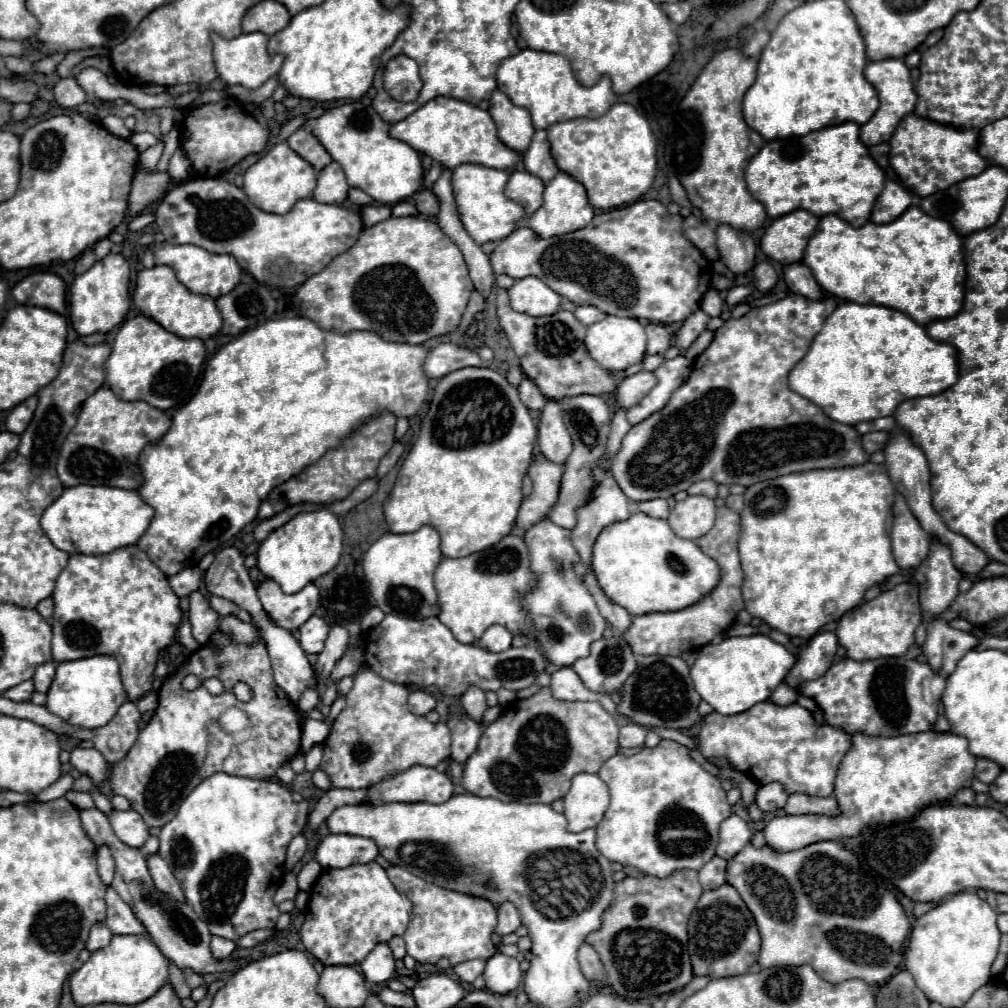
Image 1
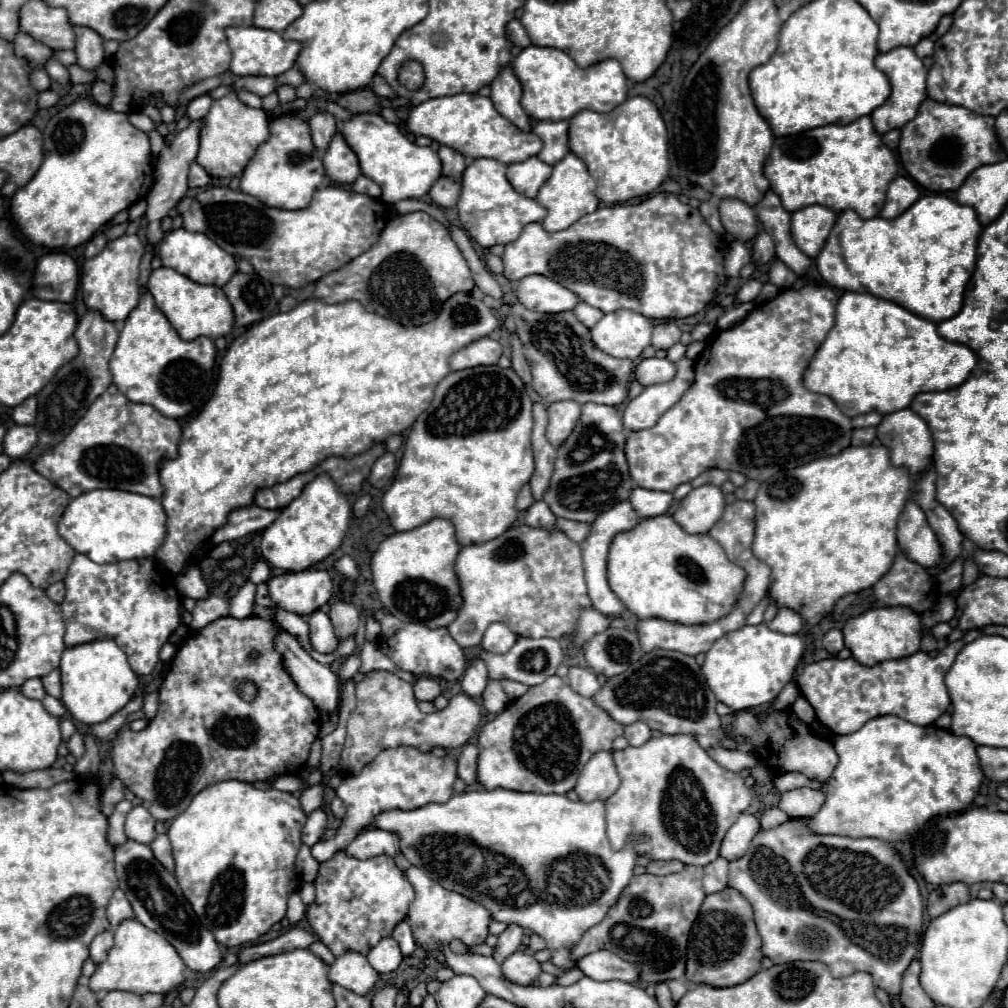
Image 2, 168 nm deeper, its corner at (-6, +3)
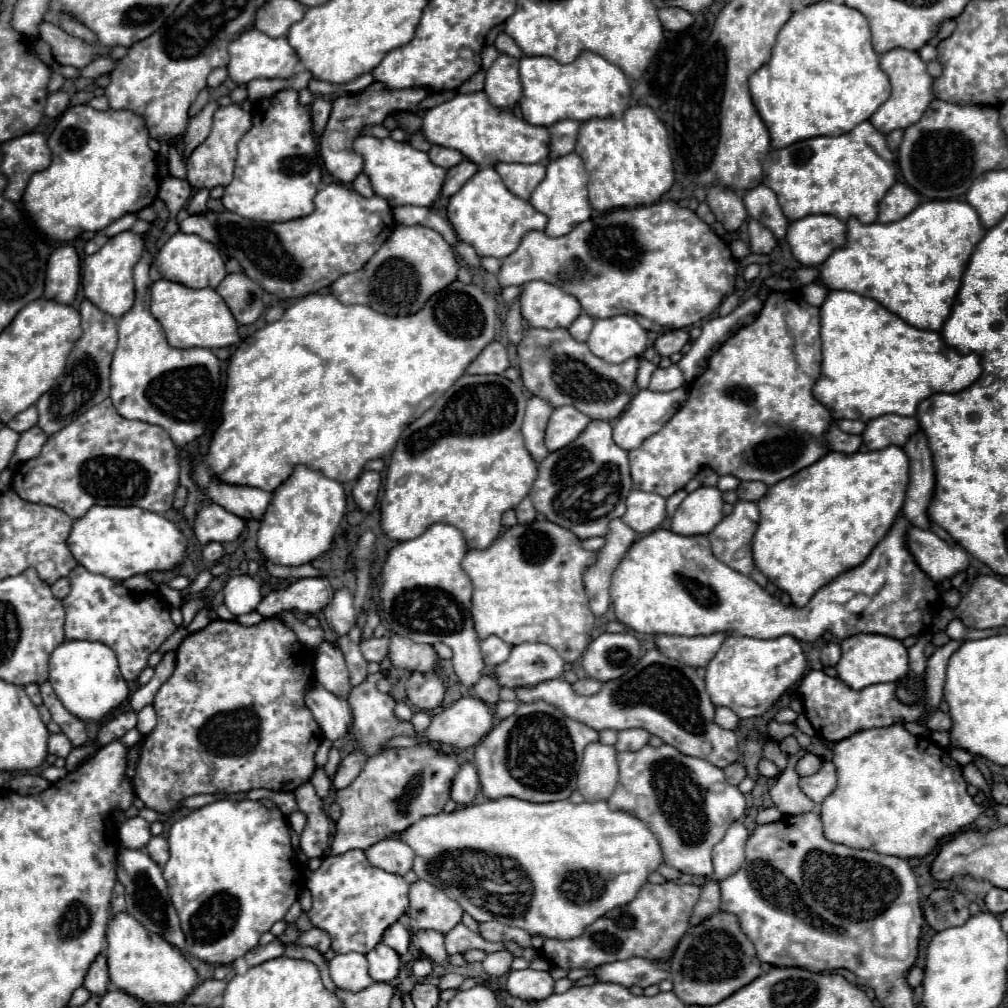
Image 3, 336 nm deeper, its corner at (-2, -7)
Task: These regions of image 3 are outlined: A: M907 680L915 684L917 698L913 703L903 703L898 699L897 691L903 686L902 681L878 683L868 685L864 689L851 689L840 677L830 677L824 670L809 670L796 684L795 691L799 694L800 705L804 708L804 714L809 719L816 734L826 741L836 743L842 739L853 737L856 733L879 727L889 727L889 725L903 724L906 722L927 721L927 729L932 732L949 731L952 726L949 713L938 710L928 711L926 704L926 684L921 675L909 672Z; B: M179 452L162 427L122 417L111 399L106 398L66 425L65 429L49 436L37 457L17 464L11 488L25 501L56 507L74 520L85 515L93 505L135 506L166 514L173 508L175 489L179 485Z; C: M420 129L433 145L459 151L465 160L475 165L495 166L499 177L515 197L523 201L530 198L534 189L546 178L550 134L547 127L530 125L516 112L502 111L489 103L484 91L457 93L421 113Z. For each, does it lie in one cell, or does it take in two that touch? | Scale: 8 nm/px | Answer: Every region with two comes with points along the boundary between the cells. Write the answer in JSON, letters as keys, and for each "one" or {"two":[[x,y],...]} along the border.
{"A":"one","B":"one","C":{"two":[[544,163],[497,162],[494,165]]}}

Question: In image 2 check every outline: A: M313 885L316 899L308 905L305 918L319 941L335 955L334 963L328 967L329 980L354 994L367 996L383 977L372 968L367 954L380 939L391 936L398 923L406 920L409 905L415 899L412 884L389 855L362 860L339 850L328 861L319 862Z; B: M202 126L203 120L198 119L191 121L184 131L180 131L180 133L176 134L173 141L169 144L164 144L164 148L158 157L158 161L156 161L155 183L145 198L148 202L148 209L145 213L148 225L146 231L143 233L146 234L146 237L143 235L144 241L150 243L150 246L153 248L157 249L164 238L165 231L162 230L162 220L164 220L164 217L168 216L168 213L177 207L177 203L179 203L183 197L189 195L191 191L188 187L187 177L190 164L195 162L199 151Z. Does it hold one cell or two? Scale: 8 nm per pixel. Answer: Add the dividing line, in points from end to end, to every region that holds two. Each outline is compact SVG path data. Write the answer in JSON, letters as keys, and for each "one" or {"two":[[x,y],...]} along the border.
{"A":{"two":[[366,955],[356,950],[346,950],[335,957]]},"B":"one"}

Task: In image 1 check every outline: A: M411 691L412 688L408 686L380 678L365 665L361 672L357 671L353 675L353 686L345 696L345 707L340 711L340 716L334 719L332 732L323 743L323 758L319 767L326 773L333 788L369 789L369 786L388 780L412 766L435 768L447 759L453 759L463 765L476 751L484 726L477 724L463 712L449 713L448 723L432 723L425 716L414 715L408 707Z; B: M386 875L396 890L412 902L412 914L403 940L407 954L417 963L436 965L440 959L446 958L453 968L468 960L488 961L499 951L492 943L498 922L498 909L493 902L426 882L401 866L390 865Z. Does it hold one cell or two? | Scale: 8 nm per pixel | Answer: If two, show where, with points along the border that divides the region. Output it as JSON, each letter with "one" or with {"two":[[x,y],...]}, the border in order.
{"A":{"two":[[448,723],[450,741],[450,758]]},"B":"one"}

